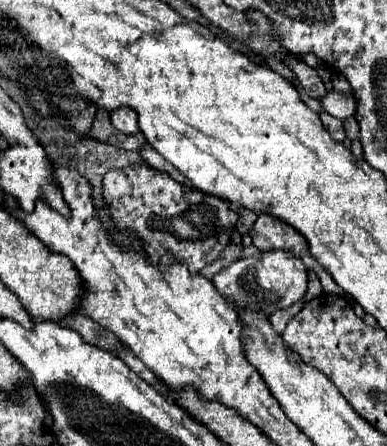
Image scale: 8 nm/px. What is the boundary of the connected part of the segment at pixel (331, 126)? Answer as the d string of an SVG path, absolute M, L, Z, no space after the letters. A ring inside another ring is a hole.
M325 110L319 114L321 116L321 120L323 120L323 126L325 126L325 130L337 140L337 142L343 142L345 140L345 130L343 130L343 120L339 120L339 118L335 118L335 116L331 116L331 114L327 114Z

